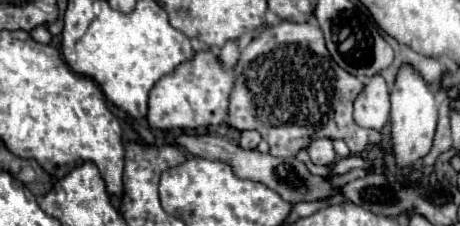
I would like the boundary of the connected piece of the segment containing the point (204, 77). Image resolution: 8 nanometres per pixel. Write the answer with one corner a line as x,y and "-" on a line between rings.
210,51
196,53
192,61
180,65
176,73
162,77
150,93
148,99
148,123
154,129
170,131
170,129
196,129
220,125
226,121
228,113
228,95
232,91
234,75
226,73
220,63
214,59

